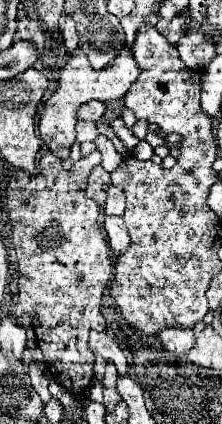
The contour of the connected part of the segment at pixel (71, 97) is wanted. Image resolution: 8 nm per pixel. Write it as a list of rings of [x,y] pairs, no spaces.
[[[123,47],[121,53],[117,55],[117,59],[113,59],[101,71],[91,69],[89,59],[83,51],[79,55],[73,55],[67,61],[67,65],[63,67],[61,77],[59,77],[59,87],[47,99],[47,103],[43,107],[43,113],[41,113],[41,119],[39,119],[39,133],[41,133],[41,139],[47,143],[49,151],[55,153],[59,159],[67,159],[69,151],[71,151],[71,145],[75,143],[75,123],[77,123],[75,113],[77,113],[77,107],[85,101],[91,101],[91,99],[97,99],[97,101],[103,101],[103,103],[121,99],[129,91],[131,83],[139,77],[139,73],[141,73],[141,69],[137,67],[129,47]]]

